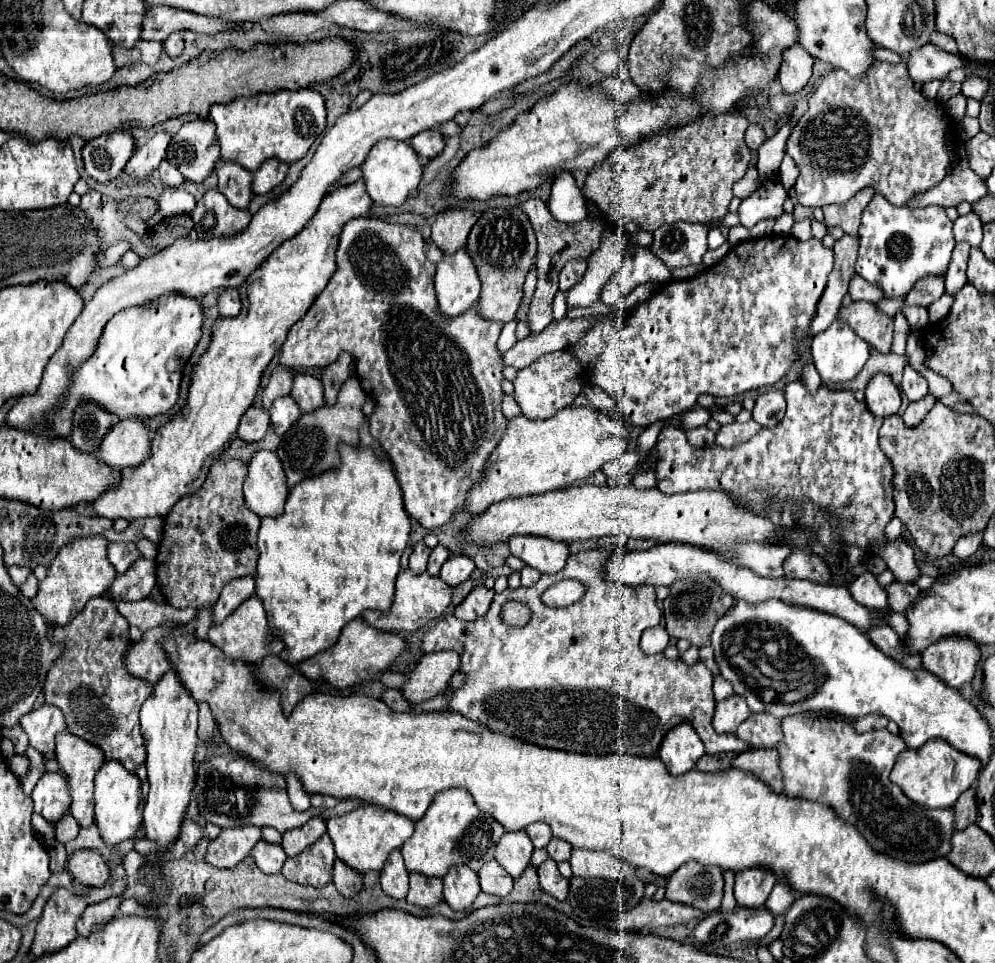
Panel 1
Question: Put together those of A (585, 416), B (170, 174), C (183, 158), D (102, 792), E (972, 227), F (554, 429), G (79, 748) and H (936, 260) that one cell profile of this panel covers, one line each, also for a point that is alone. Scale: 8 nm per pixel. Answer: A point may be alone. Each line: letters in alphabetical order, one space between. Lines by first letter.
A F
B
C
D
E
G
H

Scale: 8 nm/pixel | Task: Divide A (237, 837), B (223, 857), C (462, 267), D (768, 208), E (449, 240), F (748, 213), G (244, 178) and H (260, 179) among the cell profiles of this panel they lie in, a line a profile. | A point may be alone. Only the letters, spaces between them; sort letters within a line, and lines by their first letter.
A B
C
D F
E
G
H

